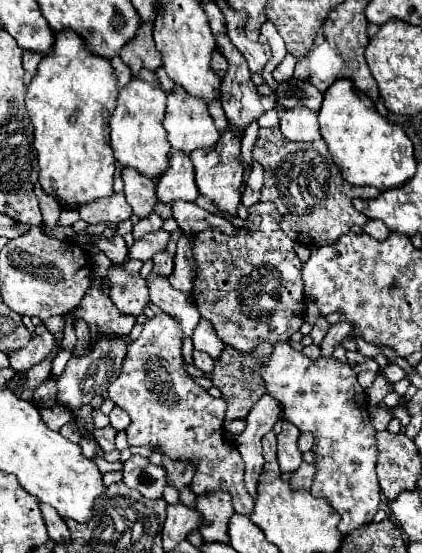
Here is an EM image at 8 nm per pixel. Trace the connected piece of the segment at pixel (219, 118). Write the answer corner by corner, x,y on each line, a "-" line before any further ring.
214,100
208,106
209,113
211,114
216,128
220,133
227,127
228,121
225,112
222,108
221,100

